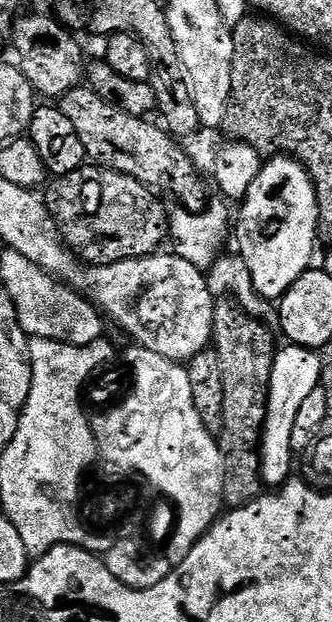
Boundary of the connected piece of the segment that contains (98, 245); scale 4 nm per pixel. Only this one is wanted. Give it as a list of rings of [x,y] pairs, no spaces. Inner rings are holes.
[[[83,164],[68,174],[53,177],[51,181],[48,191],[42,194],[45,207],[56,223],[64,246],[89,266],[110,265],[127,258],[151,255],[157,249],[155,246],[163,240],[164,232],[166,236],[166,210],[164,212],[160,206],[152,207],[149,187],[122,173],[101,169],[93,164]]]

